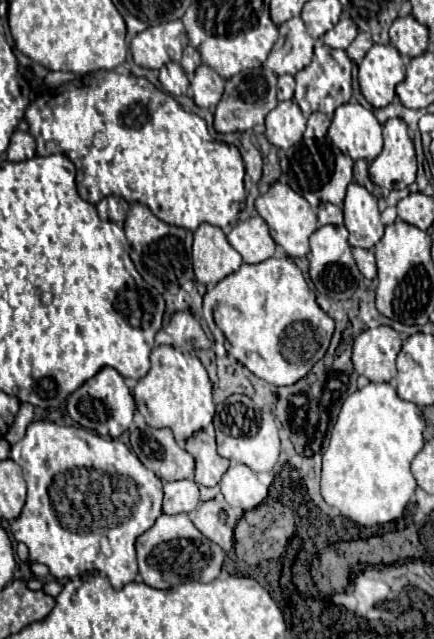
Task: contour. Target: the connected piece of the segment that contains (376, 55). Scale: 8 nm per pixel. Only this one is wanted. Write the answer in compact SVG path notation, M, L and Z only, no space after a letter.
M374 44L358 64L358 82L364 98L374 108L388 106L396 92L394 88L406 78L406 60L392 44Z

